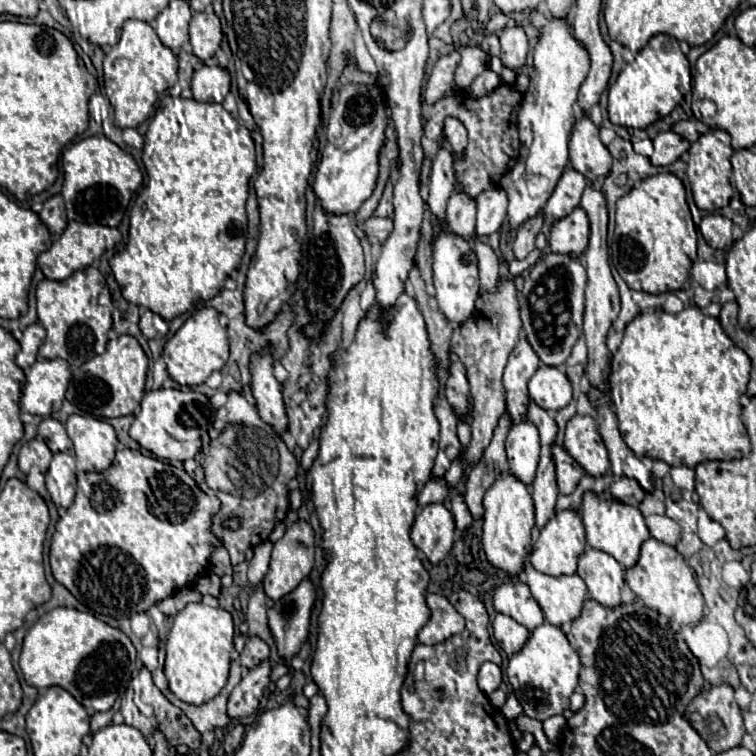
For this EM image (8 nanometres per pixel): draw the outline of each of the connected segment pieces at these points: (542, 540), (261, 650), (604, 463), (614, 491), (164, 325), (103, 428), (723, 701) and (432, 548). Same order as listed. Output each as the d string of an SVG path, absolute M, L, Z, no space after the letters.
M559 510L547 522L547 526L539 532L539 536L535 538L535 542L531 546L529 562L539 572L549 572L553 576L569 574L569 572L577 570L577 556L585 550L585 544L587 544L585 542L585 530L583 530L583 522L581 522L579 512L577 510Z
M251 636L245 642L245 650L241 652L241 662L245 668L255 668L261 660L269 658L269 646L259 636Z
M575 414L567 422L563 446L585 468L587 474L601 476L609 470L609 458L607 458L605 444L591 416Z
M627 476L617 478L613 482L613 486L609 488L609 492L611 492L611 496L617 496L617 500L621 500L625 504L633 504L633 506L639 506L641 500L645 498L645 490L639 486L639 482L633 478L627 478Z
M143 310L139 328L145 338L165 338L169 334L169 322L151 310Z
M73 414L65 426L75 446L77 470L103 472L109 468L115 456L117 436L107 420Z
M717 684L717 686L711 686L709 690L697 694L685 708L685 720L695 728L695 732L707 742L707 746L713 752L723 752L723 750L739 746L741 736L745 732L743 714L735 702L731 684Z
M427 504L415 516L411 528L413 544L427 556L431 564L441 562L455 542L455 522L443 504Z

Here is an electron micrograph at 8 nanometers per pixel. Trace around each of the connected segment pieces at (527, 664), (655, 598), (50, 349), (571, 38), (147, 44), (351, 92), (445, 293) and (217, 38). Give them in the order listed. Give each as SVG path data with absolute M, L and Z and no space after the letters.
M543 622L541 626L537 626L531 632L525 646L509 658L507 678L517 698L511 694L506 700L501 709L505 718L506 712L518 711L522 709L522 706L525 716L541 720L541 722L547 720L549 716L563 714L569 708L569 696L577 688L579 666L581 666L579 654L571 648L567 636L563 634L559 626L549 622Z
M647 538L641 546L641 554L635 566L625 570L625 584L635 592L635 596L647 606L663 616L667 616L675 624L695 624L703 616L703 596L697 586L695 576L691 574L689 566L683 562L683 556L669 544Z
M83 268L67 280L41 280L37 286L37 314L47 330L47 338L39 348L43 358L63 358L71 366L81 366L95 354L105 352L107 332L111 330L113 300L105 276L95 268Z
M537 8L529 10L531 24L541 32L539 42L533 50L535 64L533 76L529 76L529 92L523 96L521 112L517 116L517 128L521 136L521 160L513 172L503 176L503 190L507 192L507 224L509 232L521 226L527 218L535 216L551 196L561 172L569 160L569 132L573 128L573 102L577 100L579 86L583 84L589 72L589 52L575 38L571 20L565 18L547 18Z
M127 20L121 40L104 58L103 72L105 94L113 106L115 126L137 128L153 112L159 94L178 81L178 61L147 22Z
M351 62L333 90L331 116L327 124L327 148L321 154L313 180L313 192L325 214L353 214L371 196L377 182L377 160L385 140L385 126L387 116L383 94L375 84L375 76L357 70L357 66Z
M443 226L433 240L433 280L435 280L435 298L439 302L441 312L449 320L449 324L463 326L469 316L475 312L475 300L479 294L479 272L477 272L477 258L473 246L465 240L453 236L447 226Z
M211 10L195 12L191 26L189 26L189 36L191 36L193 54L201 60L211 58L223 38L219 18Z

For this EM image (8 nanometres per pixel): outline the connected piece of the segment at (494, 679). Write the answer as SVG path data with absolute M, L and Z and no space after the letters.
M485 662L481 668L479 668L479 674L477 674L477 684L479 688L489 696L493 690L499 688L501 684L501 670L497 664L493 662Z

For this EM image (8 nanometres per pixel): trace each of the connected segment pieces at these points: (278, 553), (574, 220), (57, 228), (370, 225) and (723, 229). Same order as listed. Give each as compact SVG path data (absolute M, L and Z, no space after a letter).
M299 520L299 522L295 522L295 524L291 524L287 528L287 532L283 534L281 540L275 542L271 562L269 562L269 572L263 578L263 590L265 590L267 598L277 602L285 594L289 594L293 588L297 588L297 584L301 580L305 580L305 576L309 576L309 572L313 568L313 558L315 558L315 534L313 534L313 528L307 522Z
M575 208L565 218L559 218L551 224L549 232L549 246L553 252L581 256L589 242L589 220L583 208Z
M57 194L57 196L51 196L45 204L43 204L43 210L41 210L41 220L43 224L51 230L51 234L61 234L65 224L67 224L67 216L65 216L65 206L63 206L63 198Z
M369 218L363 222L361 228L369 240L375 238L379 242L385 242L393 230L393 222L391 222L391 218Z
M707 214L699 224L705 242L713 248L725 248L731 244L731 228L733 222L721 214Z

